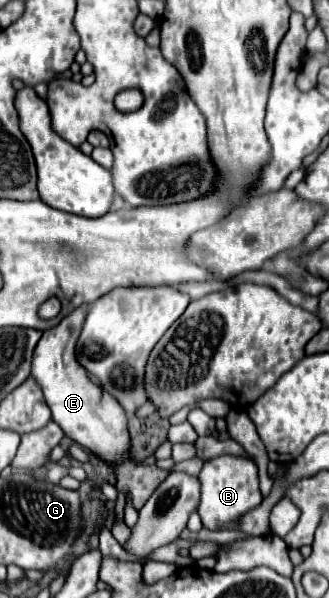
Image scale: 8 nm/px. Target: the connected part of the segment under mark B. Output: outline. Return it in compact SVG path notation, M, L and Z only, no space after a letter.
M221 455L215 459L205 461L201 473L201 501L197 507L197 513L203 521L203 527L211 531L225 531L227 525L237 523L245 513L253 511L261 505L261 493L259 493L259 479L257 479L257 465L251 459L233 457L233 455Z

